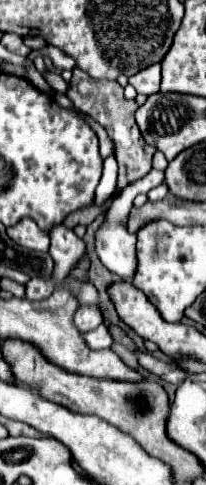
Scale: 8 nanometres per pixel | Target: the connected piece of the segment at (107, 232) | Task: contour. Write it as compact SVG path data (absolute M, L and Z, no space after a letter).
M151 169L151 173L147 173L147 177L135 181L135 185L127 185L127 189L123 189L123 193L119 193L119 197L115 197L111 209L107 211L103 223L99 225L97 233L95 233L95 251L97 251L97 257L101 259L101 263L111 271L111 273L117 273L119 277L127 277L131 279L133 273L135 273L135 235L133 233L127 233L127 213L131 213L133 209L133 199L141 193L141 191L149 191L153 187L157 187L161 181L165 179L163 171L157 171L157 169Z

